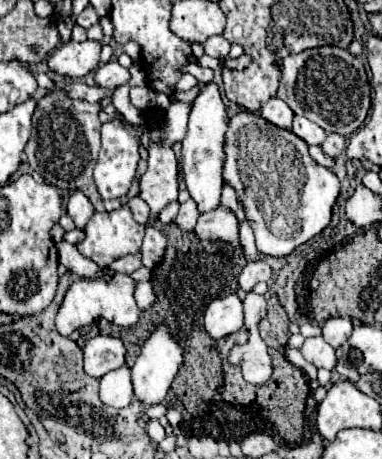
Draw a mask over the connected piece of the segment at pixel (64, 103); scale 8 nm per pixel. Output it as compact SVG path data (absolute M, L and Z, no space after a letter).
M54 87L42 99L38 99L36 111L32 115L32 137L26 145L26 157L30 167L44 177L56 189L82 191L96 211L104 212L103 200L92 179L92 169L100 151L100 119L98 113L102 105L92 105L82 99L72 99L64 87Z

